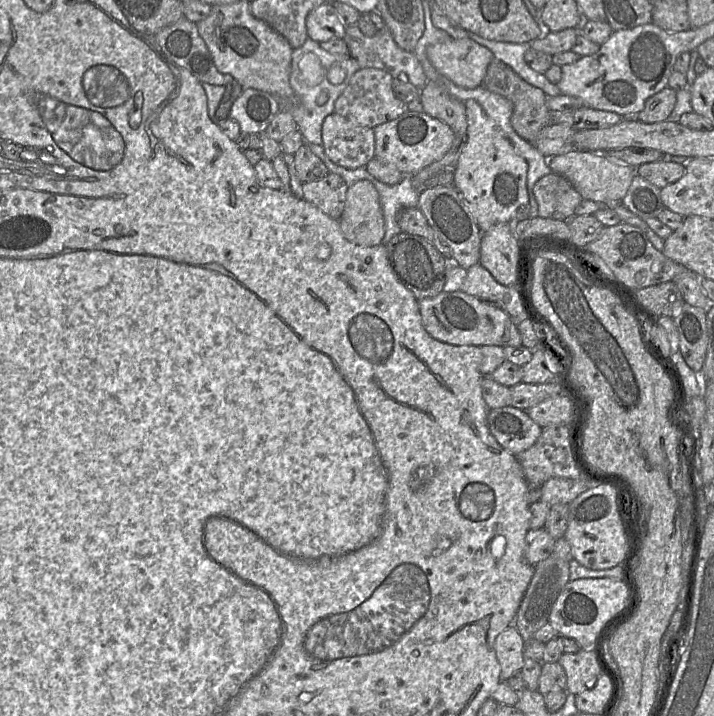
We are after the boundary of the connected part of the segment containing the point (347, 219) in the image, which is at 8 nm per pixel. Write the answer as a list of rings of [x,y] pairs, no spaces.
[[[360,180],[348,187],[339,225],[345,238],[354,244],[377,246],[382,243],[385,223],[380,196],[369,180]]]

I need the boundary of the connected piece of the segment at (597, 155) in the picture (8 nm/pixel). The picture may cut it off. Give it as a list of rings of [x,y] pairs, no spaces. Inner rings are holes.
[[[571,151],[548,159],[548,166],[553,173],[567,179],[584,200],[598,204],[622,203],[636,174],[635,168],[610,159],[606,152]]]

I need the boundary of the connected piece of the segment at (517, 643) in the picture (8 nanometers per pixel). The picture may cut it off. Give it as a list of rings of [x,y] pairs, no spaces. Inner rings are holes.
[[[510,625],[495,640],[495,652],[501,666],[501,679],[507,680],[524,665],[525,641],[518,629]]]

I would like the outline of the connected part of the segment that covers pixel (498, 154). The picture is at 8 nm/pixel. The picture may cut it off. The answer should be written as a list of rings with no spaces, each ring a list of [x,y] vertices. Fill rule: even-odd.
[[[473,99],[464,103],[467,117],[465,141],[454,171],[453,186],[472,212],[482,234],[499,223],[529,218],[528,164],[514,149],[499,125]]]

